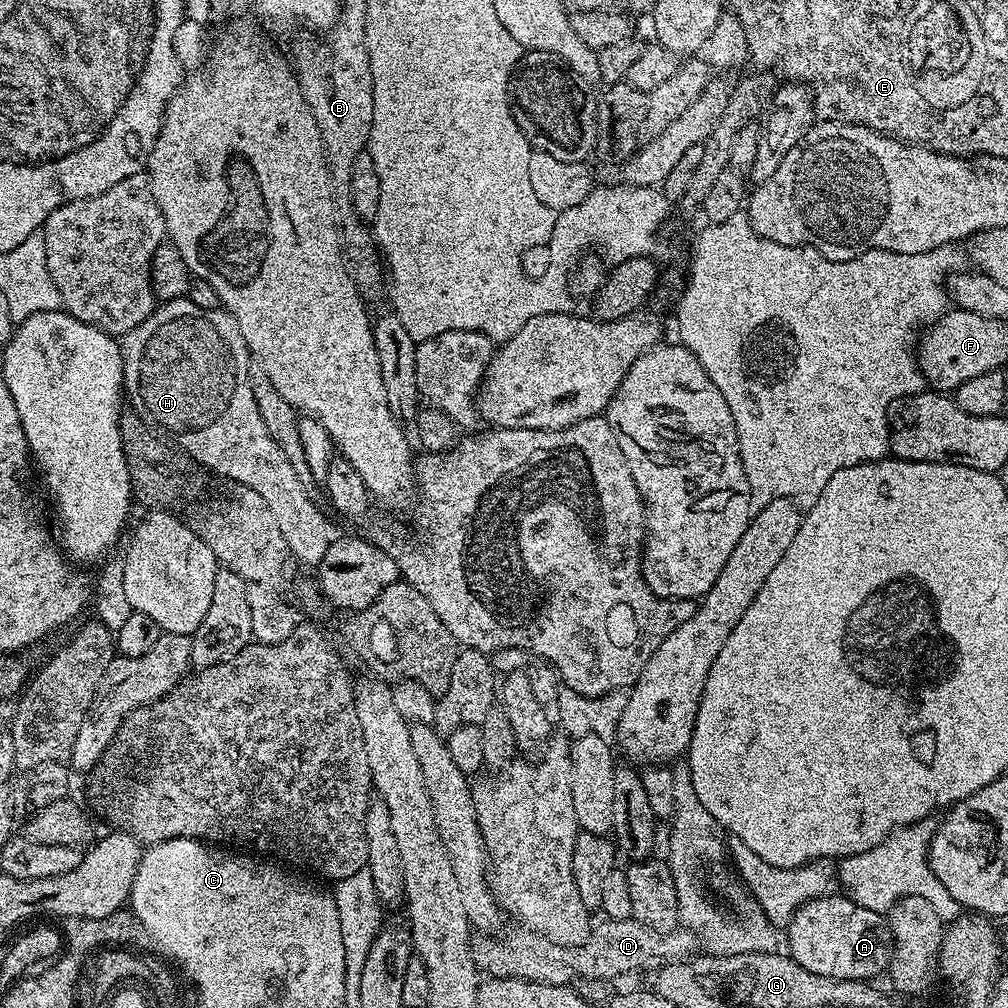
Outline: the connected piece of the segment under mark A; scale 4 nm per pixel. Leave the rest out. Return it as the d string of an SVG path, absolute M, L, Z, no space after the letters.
M829 894L819 896L817 900L806 902L792 915L786 925L788 931L787 955L792 957L798 966L806 966L810 974L822 974L835 980L875 981L879 972L887 973L893 961L892 932L888 929L888 921L874 910L866 910L866 906L858 906L847 895Z

